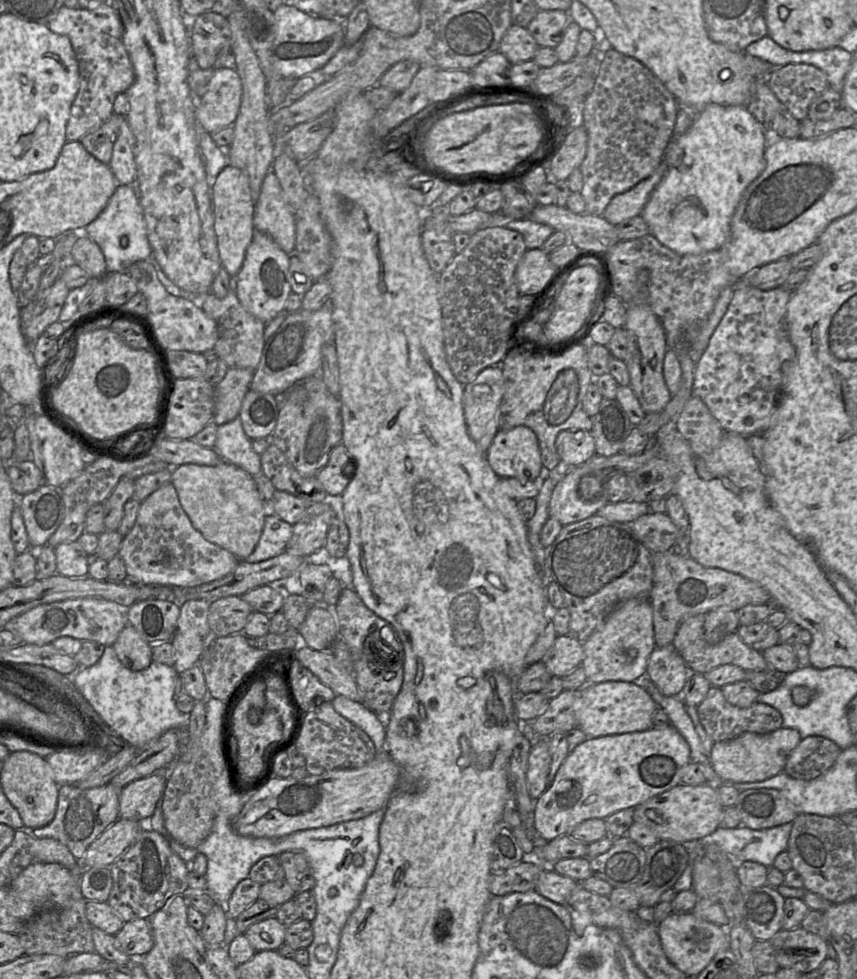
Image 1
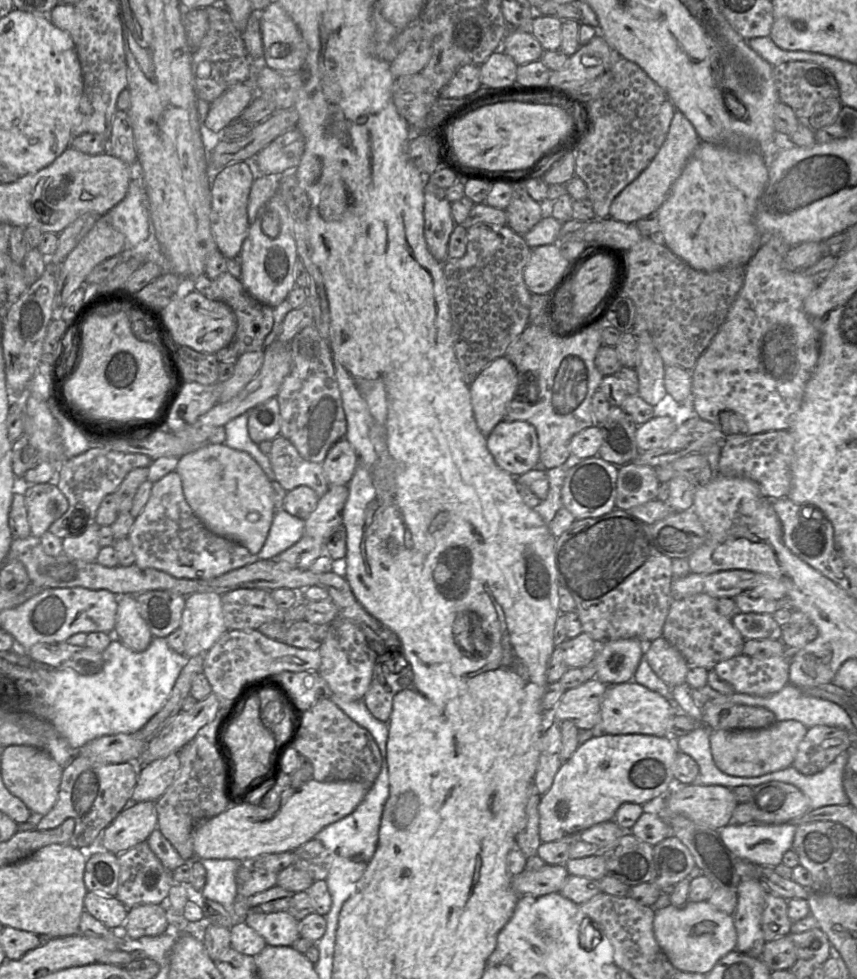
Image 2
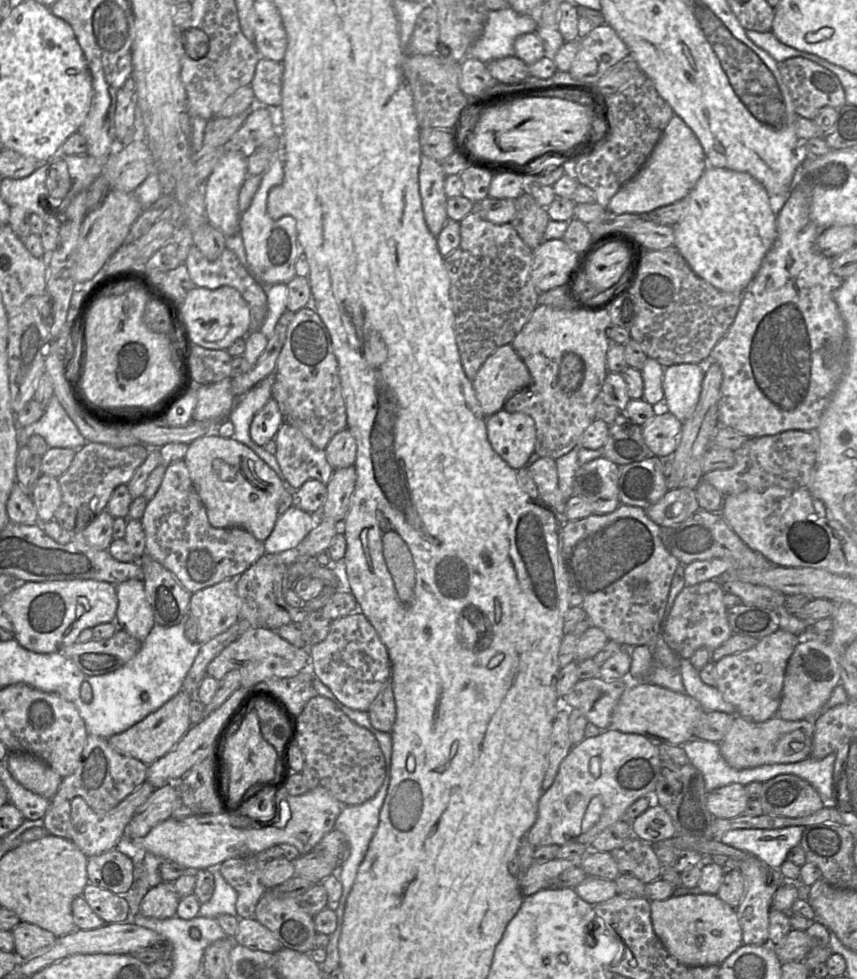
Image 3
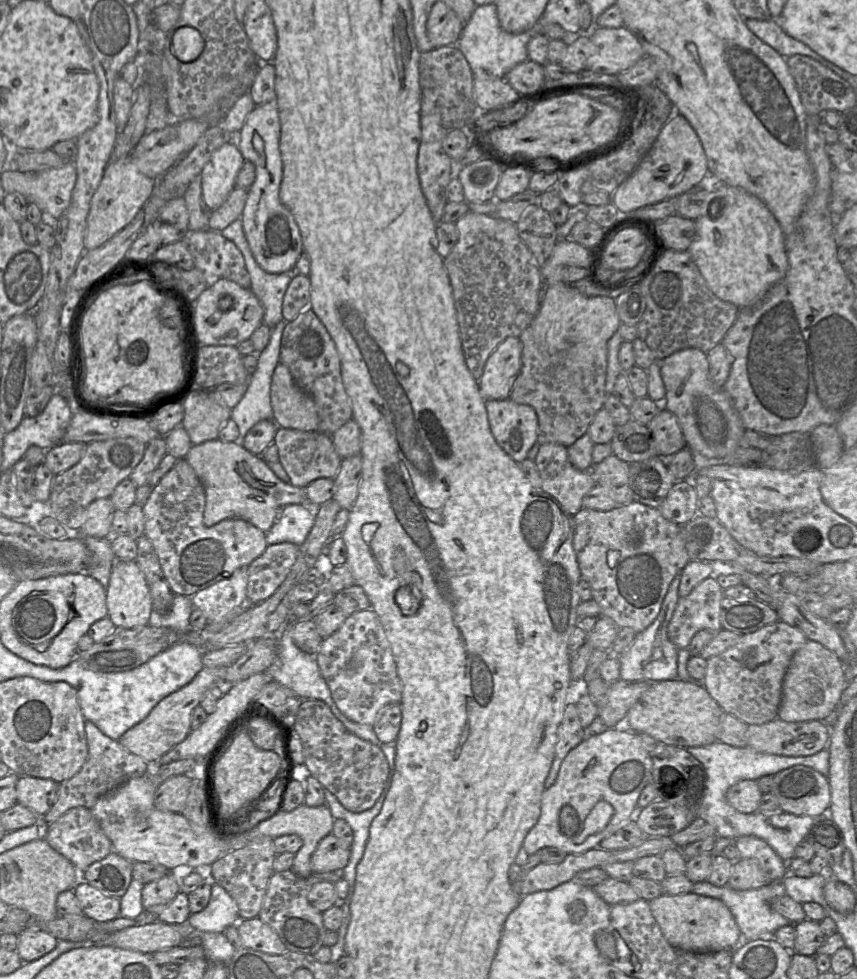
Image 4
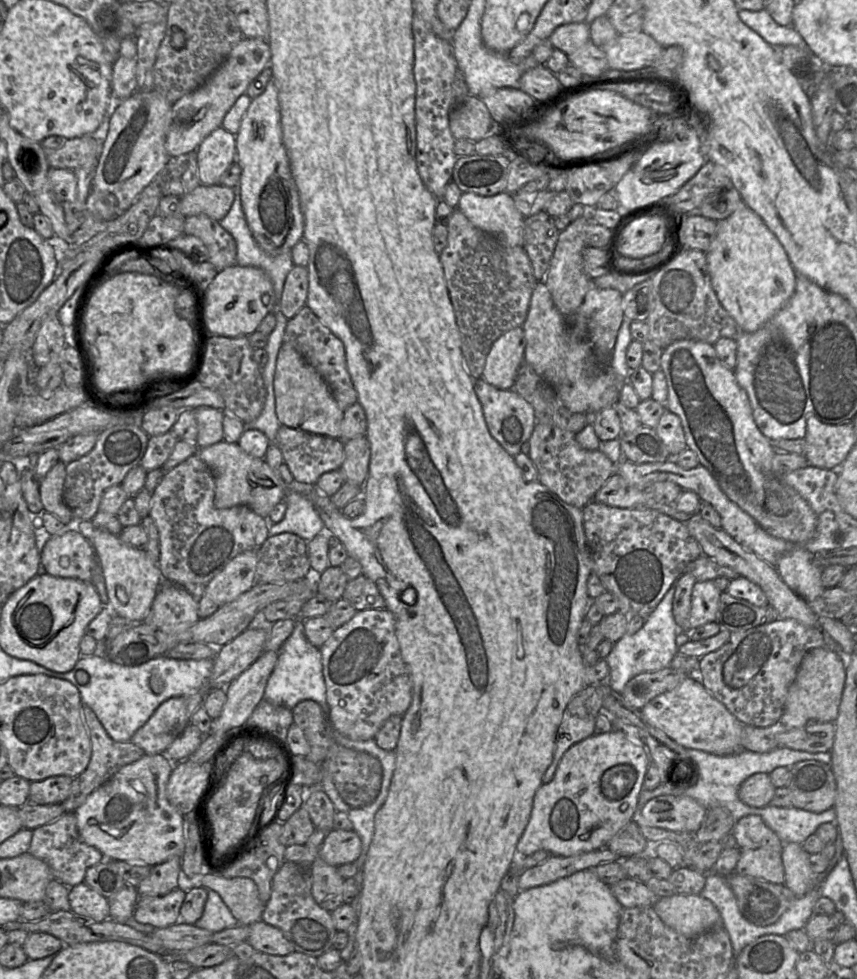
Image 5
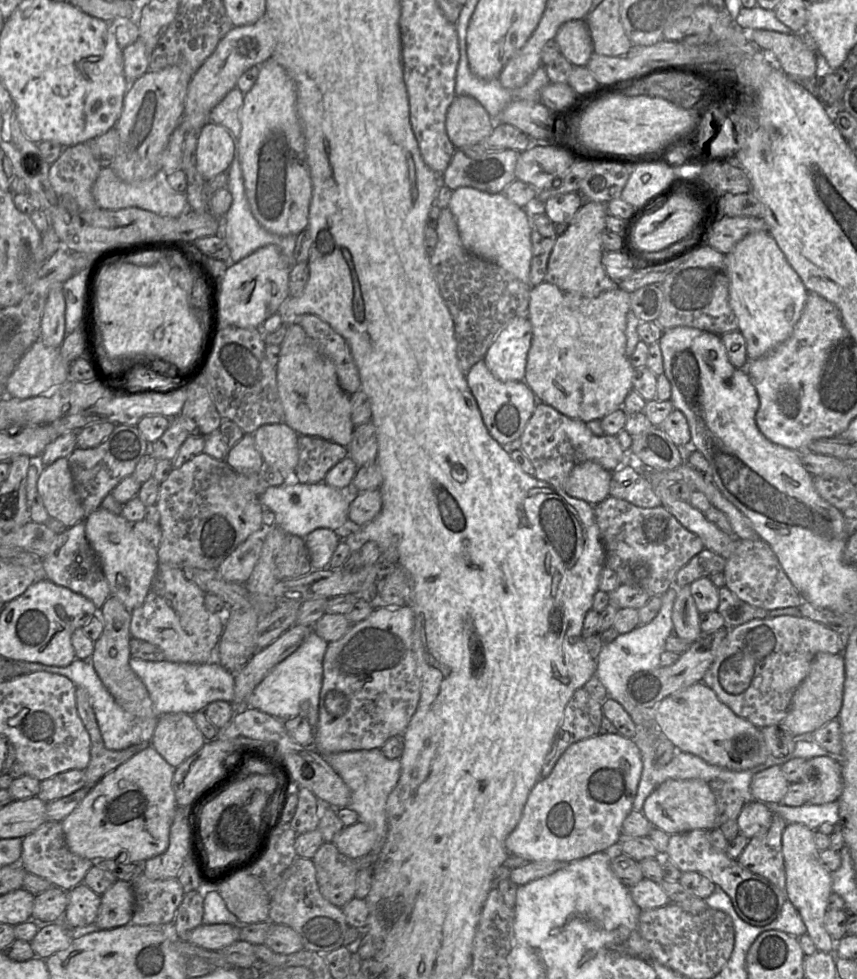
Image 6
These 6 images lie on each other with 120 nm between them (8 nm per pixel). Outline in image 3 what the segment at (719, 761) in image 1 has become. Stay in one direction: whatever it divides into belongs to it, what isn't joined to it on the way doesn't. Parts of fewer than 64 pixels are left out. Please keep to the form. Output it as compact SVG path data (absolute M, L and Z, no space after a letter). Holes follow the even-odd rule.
M735 716L734 722L718 745L726 763L737 770L796 763L810 756L814 728L814 720L787 721L775 716L764 722L753 722Z

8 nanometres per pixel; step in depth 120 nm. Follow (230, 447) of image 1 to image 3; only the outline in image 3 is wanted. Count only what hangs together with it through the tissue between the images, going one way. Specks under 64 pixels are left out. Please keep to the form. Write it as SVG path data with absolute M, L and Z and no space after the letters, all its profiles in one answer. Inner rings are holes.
M275 371L247 391L242 397L236 398L235 405L228 415L228 419L234 426L234 434L231 438L250 448L276 473L284 489L290 490L292 487L286 481L275 455L268 453L263 447L255 444L249 434L250 425L255 414L272 398L274 381Z

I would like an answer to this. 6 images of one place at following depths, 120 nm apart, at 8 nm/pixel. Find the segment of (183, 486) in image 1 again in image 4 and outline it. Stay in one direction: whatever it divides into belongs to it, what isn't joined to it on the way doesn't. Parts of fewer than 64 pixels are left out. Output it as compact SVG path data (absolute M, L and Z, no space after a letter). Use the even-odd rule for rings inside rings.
M216 439L203 442L199 445L192 445L184 460L194 469L205 490L206 503L203 523L206 527L214 526L225 519L239 518L266 533L274 525L275 513L280 506L301 504L309 511L318 509L318 507L307 502L304 488L282 482L260 455L250 453L241 443L223 442Z

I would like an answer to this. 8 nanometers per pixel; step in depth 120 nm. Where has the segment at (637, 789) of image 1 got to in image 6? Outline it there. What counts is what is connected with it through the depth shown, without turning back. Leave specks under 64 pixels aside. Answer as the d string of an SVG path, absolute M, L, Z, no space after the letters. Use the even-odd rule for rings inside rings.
M619 733L597 734L571 744L558 759L551 773L540 779L529 793L522 816L505 840L509 853L527 861L552 860L570 863L596 852L618 850L622 824L632 811L643 763L634 740Z

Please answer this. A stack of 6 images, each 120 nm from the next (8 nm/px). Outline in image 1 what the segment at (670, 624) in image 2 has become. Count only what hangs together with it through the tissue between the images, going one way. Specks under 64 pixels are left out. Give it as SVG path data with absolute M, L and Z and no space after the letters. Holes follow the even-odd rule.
M697 614L687 617L679 626L672 645L679 655L683 658L692 672L701 674L708 673L712 669L725 665L733 664L741 667L745 671L769 671L772 668L765 661L762 653L746 645L737 632L727 635L721 642L711 645L704 637L705 614Z

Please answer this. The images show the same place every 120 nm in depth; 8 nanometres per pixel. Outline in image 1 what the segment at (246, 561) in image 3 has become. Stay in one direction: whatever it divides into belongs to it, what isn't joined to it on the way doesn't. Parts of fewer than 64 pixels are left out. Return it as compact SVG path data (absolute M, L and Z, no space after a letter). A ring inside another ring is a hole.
M168 482L162 485L158 490L150 494L141 503L134 526L132 527L130 532L124 537L118 555L123 559L125 563L127 576L129 578L128 581L141 583L144 585L153 585L153 586L160 586L160 587L186 587L186 586L196 586L199 584L211 583L231 573L241 562L241 560L231 552L206 540L204 536L193 527L189 517L187 516L187 514L185 513L185 511L183 510L180 504L177 491L172 482Z

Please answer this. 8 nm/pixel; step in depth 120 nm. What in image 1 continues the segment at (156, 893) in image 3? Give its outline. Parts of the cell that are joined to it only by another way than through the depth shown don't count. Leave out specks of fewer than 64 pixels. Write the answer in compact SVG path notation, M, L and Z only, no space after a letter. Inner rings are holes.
M149 919L125 922L114 935L116 946L131 959L139 959L153 947L152 928Z

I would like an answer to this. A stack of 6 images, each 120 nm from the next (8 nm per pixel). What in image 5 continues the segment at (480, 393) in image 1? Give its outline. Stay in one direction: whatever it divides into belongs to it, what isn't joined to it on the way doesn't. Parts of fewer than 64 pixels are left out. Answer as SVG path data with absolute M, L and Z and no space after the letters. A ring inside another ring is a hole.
M522 327L513 328L501 335L492 344L480 378L498 389L513 388L518 369L524 362L525 346Z

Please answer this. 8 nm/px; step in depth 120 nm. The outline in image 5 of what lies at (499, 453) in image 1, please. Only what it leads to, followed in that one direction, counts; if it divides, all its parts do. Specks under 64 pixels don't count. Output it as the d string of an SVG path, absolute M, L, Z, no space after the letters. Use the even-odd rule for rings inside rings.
M475 379L474 391L482 405L484 418L492 437L512 456L521 451L521 446L527 442L536 424L534 409L530 403L514 390L498 389L483 379Z

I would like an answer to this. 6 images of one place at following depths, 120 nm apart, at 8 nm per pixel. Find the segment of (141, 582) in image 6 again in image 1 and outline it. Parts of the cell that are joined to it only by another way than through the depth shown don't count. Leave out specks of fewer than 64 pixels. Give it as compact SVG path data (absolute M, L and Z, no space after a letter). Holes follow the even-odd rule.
M130 624L125 626L113 644L120 662L132 671L142 671L150 666L152 647Z

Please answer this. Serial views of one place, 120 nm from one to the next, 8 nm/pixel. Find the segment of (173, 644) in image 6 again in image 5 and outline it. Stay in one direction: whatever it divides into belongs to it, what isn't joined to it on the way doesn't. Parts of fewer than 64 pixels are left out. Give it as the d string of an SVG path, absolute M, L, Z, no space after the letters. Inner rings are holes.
M164 582L142 622L162 632L180 632L199 621L198 601L184 587Z

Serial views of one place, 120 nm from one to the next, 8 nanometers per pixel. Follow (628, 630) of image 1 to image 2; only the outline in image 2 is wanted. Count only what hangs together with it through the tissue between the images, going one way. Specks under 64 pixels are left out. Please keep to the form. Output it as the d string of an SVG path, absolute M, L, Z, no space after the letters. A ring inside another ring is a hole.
M635 638L600 643L595 656L596 679L606 685L632 681L645 649L646 644Z

